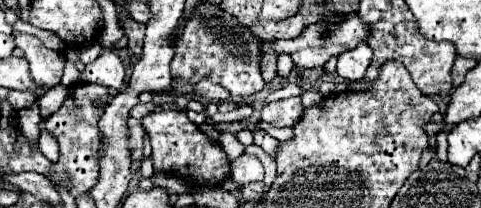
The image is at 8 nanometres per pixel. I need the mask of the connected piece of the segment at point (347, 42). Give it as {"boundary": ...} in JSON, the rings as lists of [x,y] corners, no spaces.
{"boundary":[[[357,16],[347,18],[343,26],[331,26],[331,32],[323,32],[319,24],[311,24],[293,40],[277,40],[273,50],[277,54],[291,54],[295,66],[315,68],[323,66],[331,56],[337,56],[343,50],[355,48],[357,42],[367,38],[367,24]]]}

